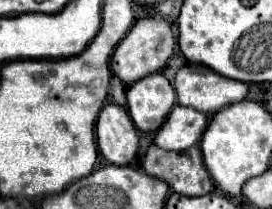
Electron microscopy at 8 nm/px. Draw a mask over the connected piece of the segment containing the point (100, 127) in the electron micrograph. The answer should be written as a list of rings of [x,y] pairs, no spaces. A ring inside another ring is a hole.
[[[106,104],[96,122],[98,150],[102,156],[116,166],[132,162],[138,150],[138,130],[130,114],[118,104]]]

